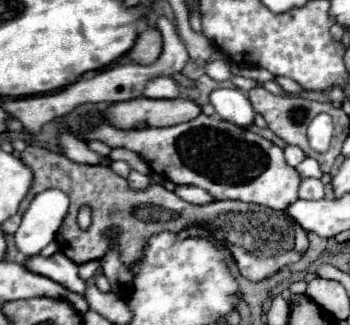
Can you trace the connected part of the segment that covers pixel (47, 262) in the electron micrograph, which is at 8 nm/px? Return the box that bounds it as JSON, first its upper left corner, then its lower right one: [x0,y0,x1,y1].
[24,251,86,293]

